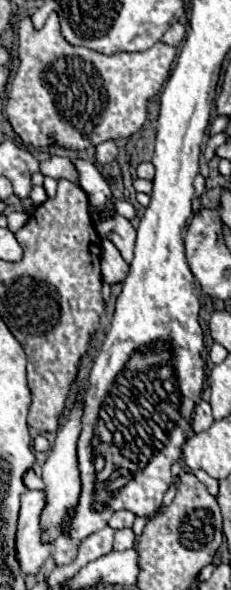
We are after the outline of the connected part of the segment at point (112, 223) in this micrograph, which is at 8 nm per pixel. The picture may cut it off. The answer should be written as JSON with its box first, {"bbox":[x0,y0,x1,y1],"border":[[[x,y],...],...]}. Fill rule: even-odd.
{"bbox":[95,214,135,262],"border":[[[103,214],[103,220],[95,224],[97,232],[111,240],[117,250],[121,252],[123,260],[125,262],[131,262],[133,260],[133,246],[135,246],[135,228],[131,226],[129,220],[125,220],[123,216],[115,214],[115,216],[107,216]]]}

